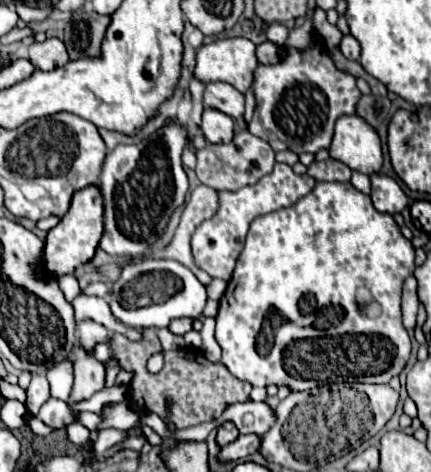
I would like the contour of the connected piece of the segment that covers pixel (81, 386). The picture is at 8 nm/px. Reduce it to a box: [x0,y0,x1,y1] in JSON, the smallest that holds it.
[70,341,106,401]

